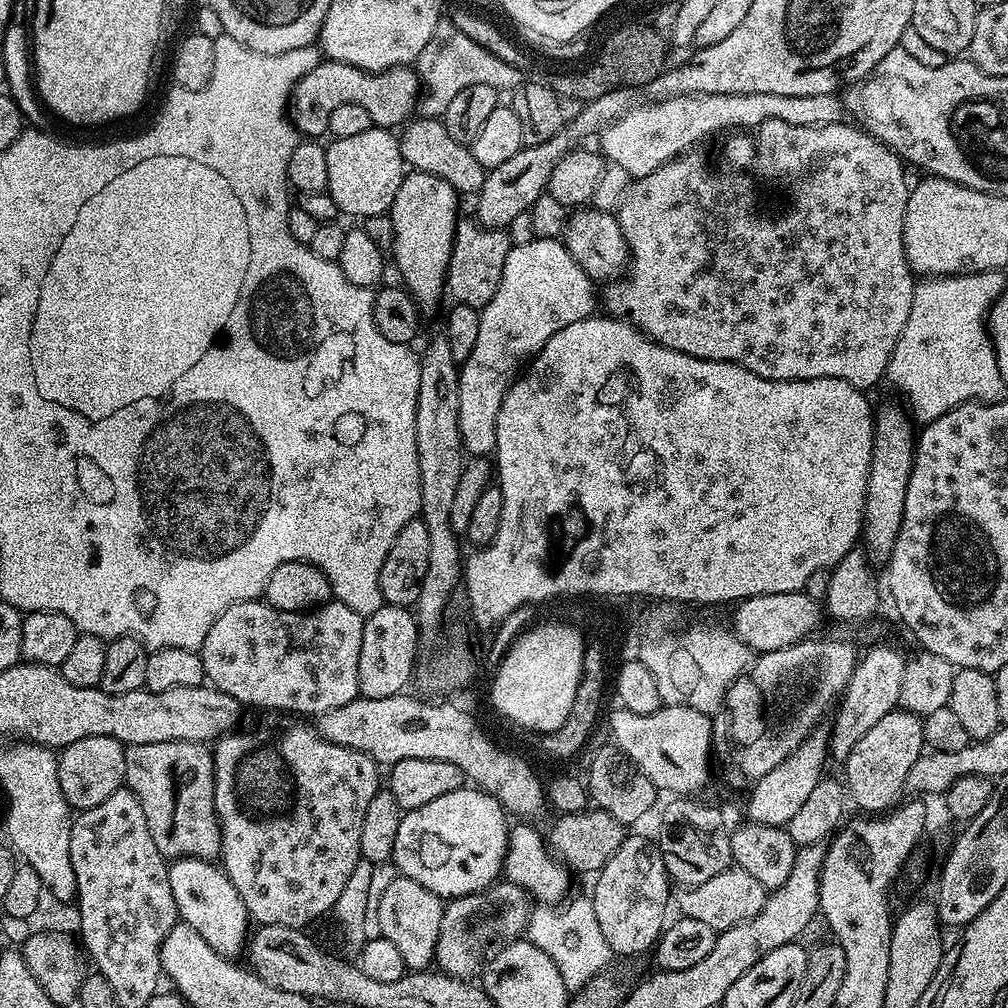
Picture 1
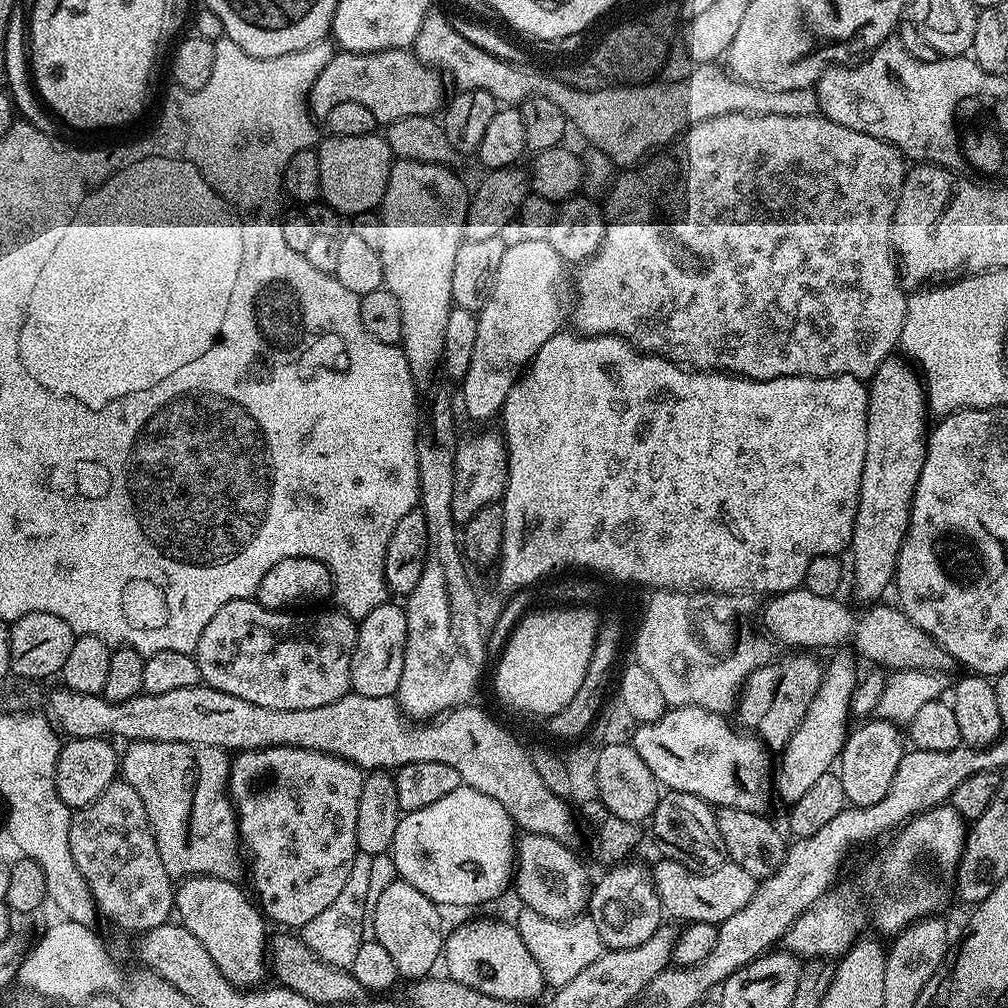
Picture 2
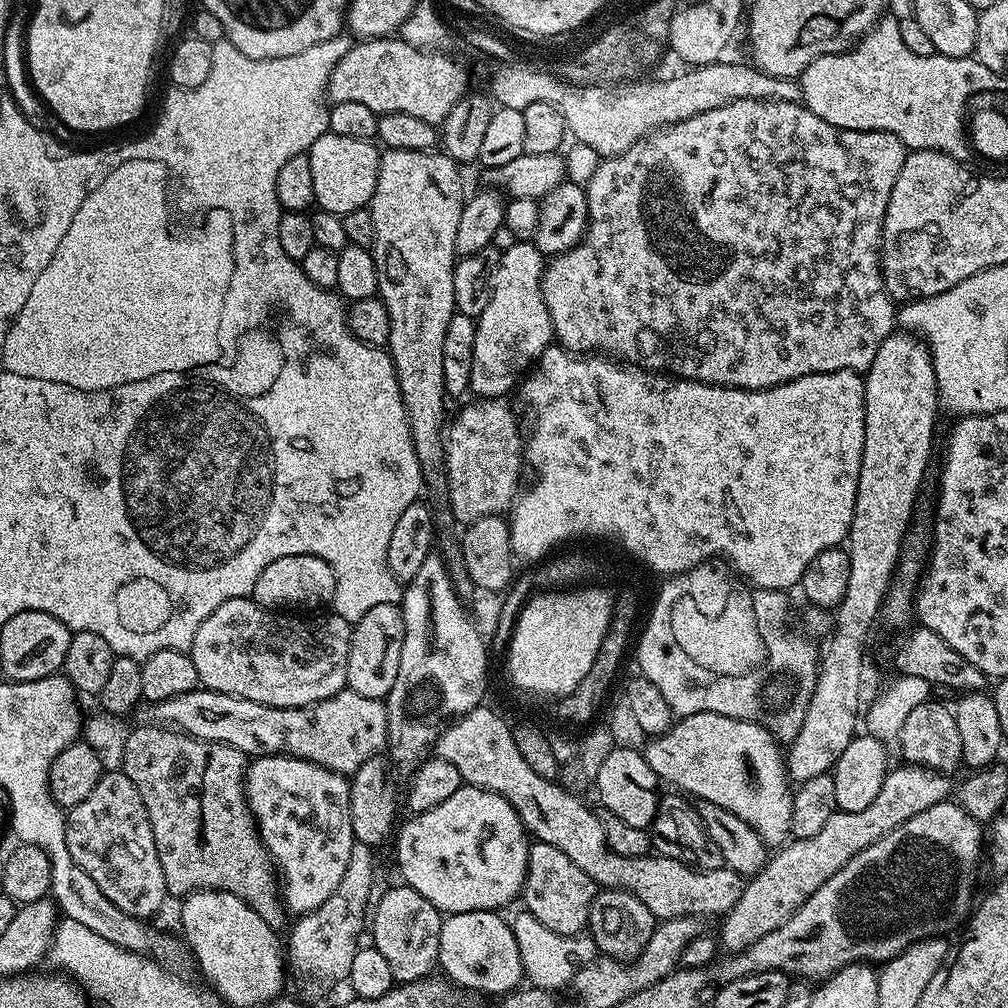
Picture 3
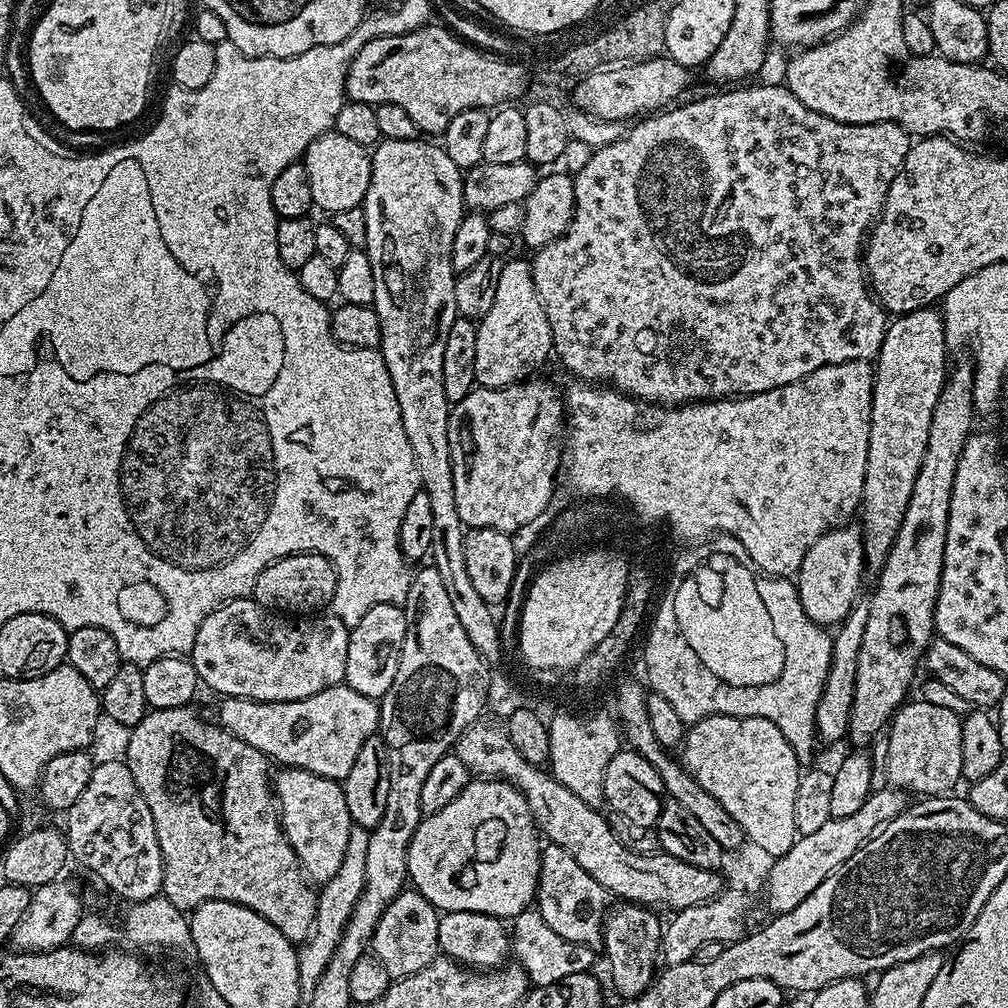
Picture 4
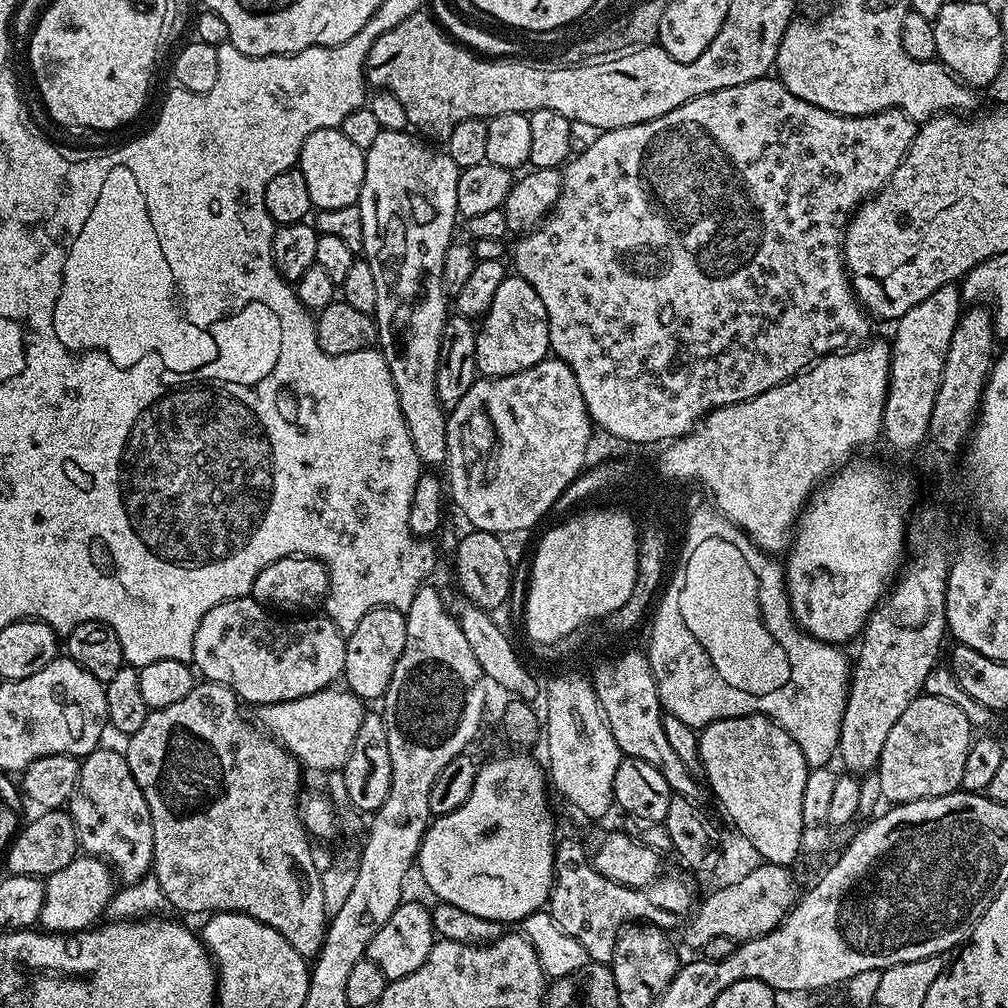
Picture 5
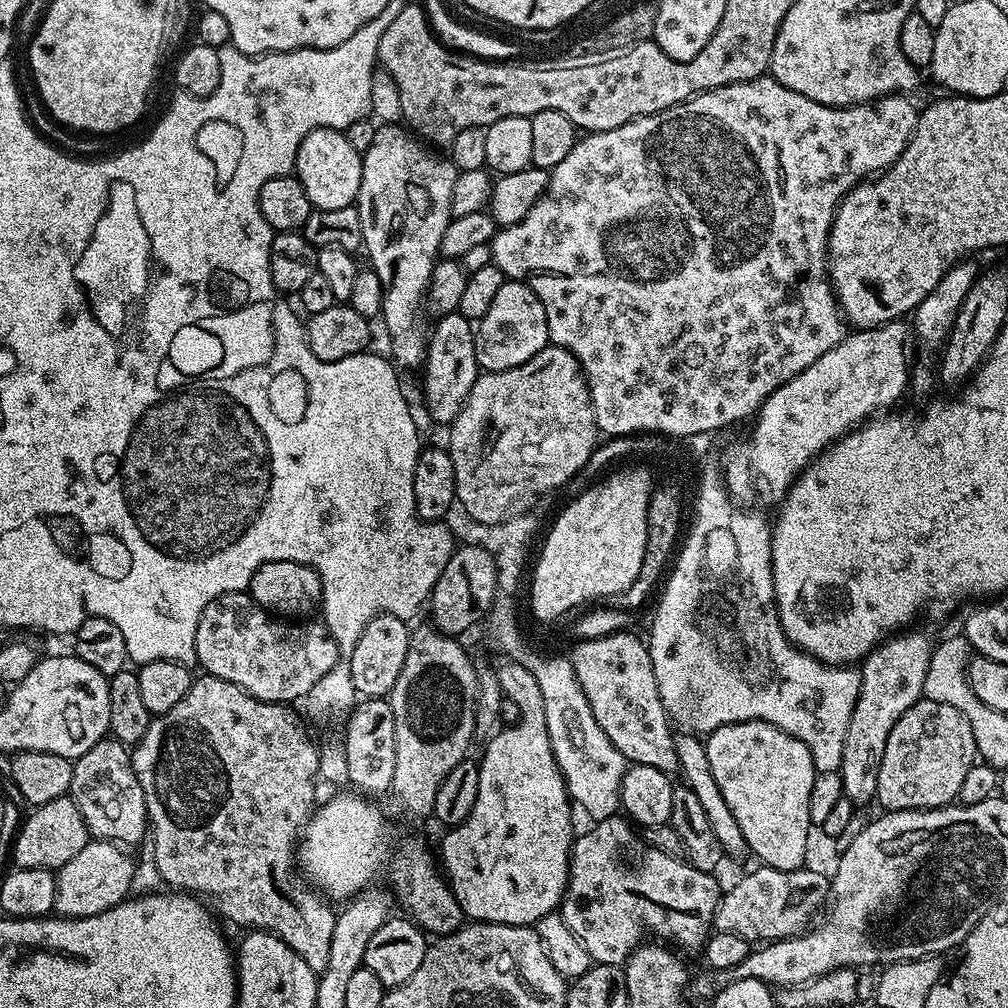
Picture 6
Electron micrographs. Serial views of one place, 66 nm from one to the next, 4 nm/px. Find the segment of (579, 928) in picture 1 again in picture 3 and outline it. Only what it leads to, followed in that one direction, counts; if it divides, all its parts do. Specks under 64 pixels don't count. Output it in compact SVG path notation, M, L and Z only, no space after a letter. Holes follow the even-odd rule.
M520 910L516 917L511 917L512 933L518 942L518 954L522 954L522 966L527 983L534 988L547 988L557 990L556 988L567 989L571 985L572 979L577 976L590 961L597 959L598 949L592 941L591 935L581 934L578 936L563 936L554 930L546 930L538 918L534 918L527 910Z

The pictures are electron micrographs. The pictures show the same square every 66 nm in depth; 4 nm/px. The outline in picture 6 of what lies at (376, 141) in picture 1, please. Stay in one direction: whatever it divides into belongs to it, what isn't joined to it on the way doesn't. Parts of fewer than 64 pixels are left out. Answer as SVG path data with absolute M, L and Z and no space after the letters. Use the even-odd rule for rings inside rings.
M315 128L302 138L296 155L294 175L300 179L306 190L306 198L310 198L313 209L342 210L342 206L356 204L356 195L360 192L362 182L362 154L350 146L350 142L344 137L343 131L335 128Z

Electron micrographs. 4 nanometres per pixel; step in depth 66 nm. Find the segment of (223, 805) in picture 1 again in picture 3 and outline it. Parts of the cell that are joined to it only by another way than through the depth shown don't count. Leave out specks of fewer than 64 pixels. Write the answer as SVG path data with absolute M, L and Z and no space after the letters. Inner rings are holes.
M258 756L248 765L244 791L248 798L248 809L252 811L256 827L260 829L260 841L268 848L272 862L278 869L285 909L289 913L297 912L296 916L300 918L318 910L345 877L351 851L356 844L350 818L349 777L293 756Z

